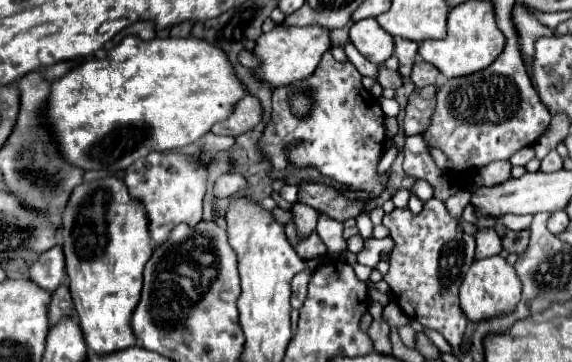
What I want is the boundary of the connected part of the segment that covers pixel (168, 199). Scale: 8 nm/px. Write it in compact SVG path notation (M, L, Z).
M150 153L146 159L138 159L126 169L124 183L132 199L142 203L146 217L148 217L148 231L154 247L160 247L168 237L170 231L178 223L188 223L194 227L202 219L202 199L206 191L206 169L198 167L186 155L160 155Z

